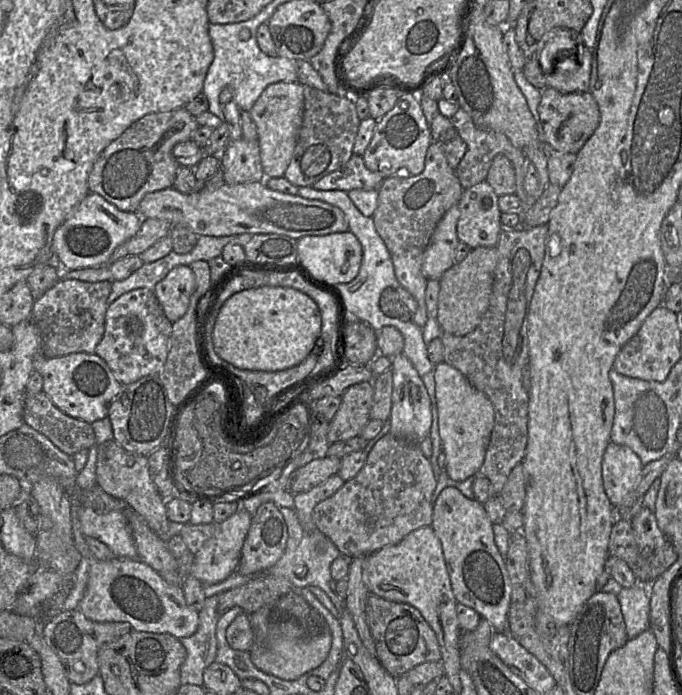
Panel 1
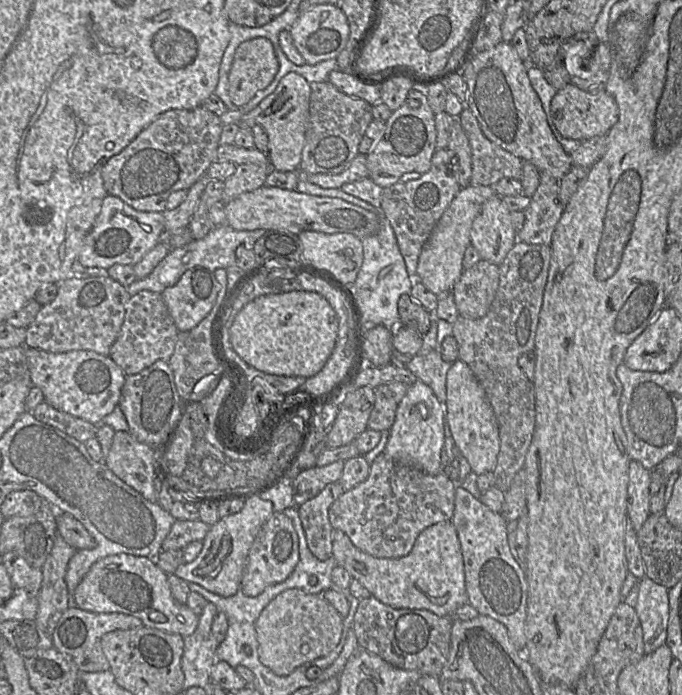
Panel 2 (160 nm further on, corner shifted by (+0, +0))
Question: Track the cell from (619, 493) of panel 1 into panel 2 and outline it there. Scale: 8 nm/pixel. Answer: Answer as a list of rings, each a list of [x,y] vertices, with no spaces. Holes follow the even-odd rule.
[[[631,460],[627,498],[627,517],[636,531],[640,530],[651,515],[651,474],[640,462]]]

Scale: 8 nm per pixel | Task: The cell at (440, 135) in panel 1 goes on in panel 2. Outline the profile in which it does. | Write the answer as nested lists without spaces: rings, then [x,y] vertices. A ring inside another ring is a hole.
[[[454,117],[447,150],[450,156],[450,169],[461,188],[471,185],[471,147],[459,117]]]

